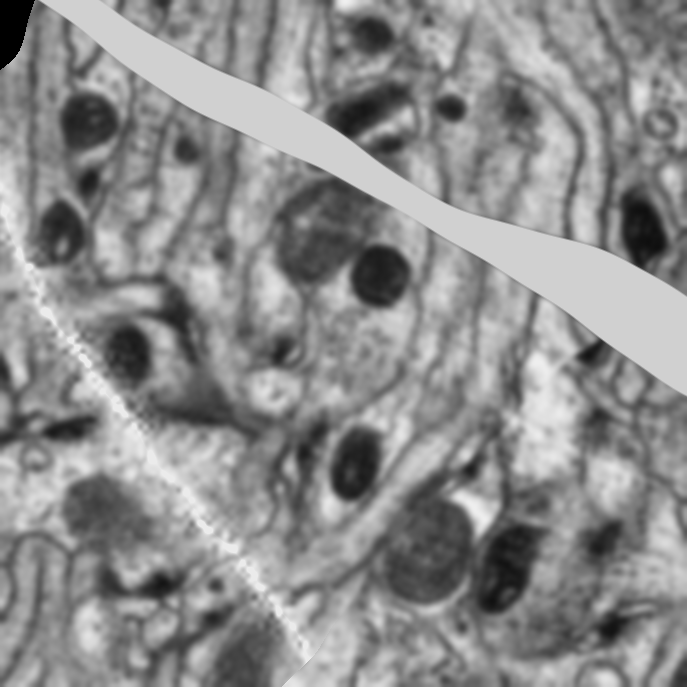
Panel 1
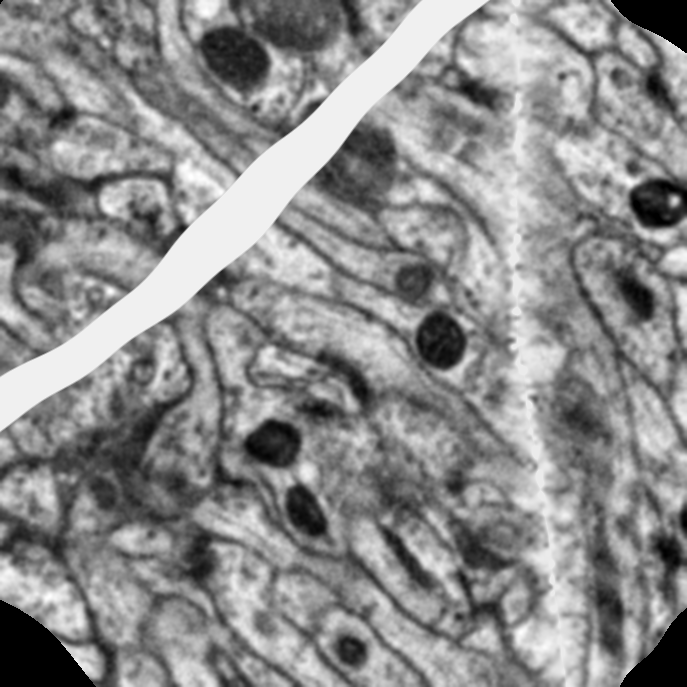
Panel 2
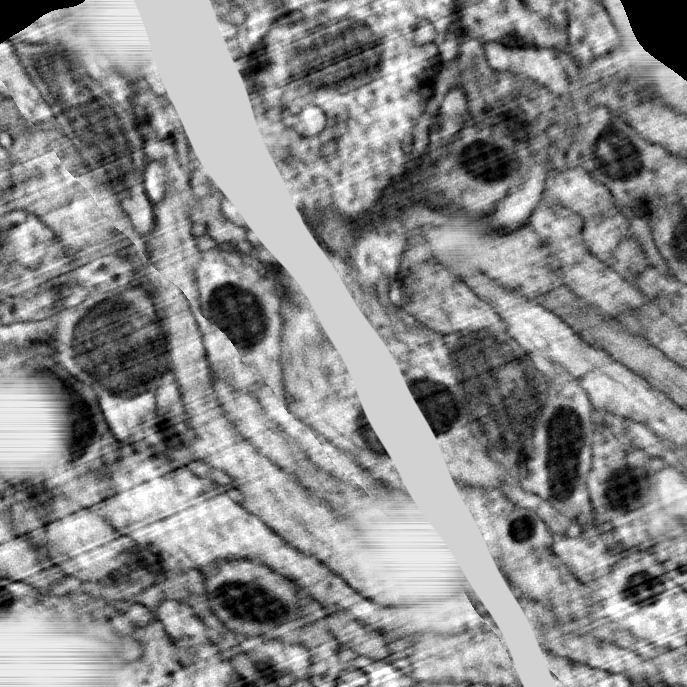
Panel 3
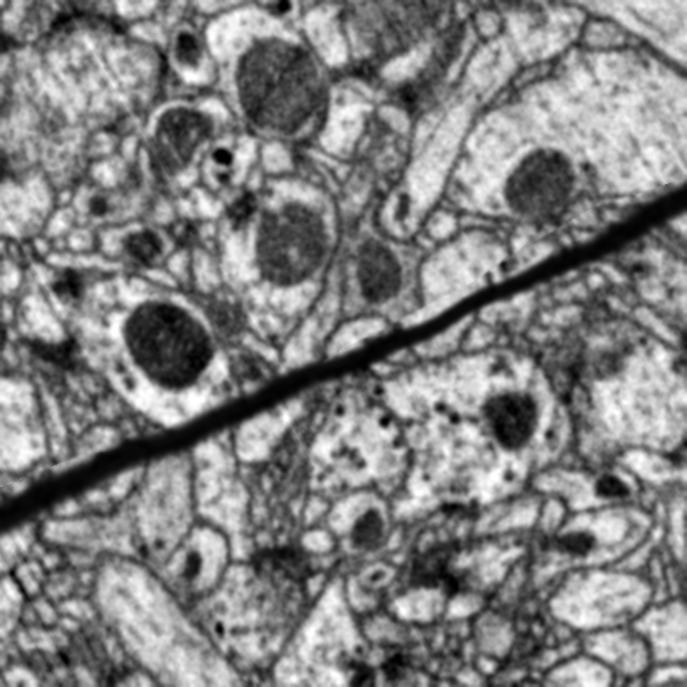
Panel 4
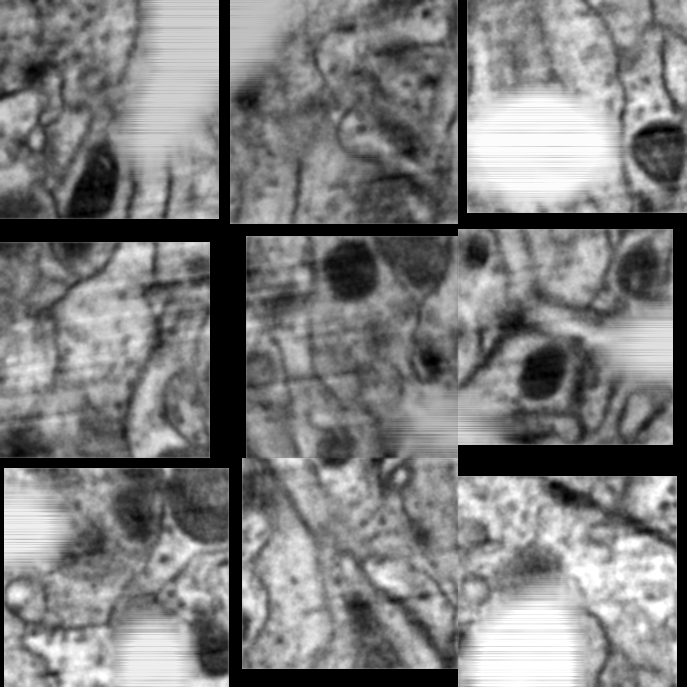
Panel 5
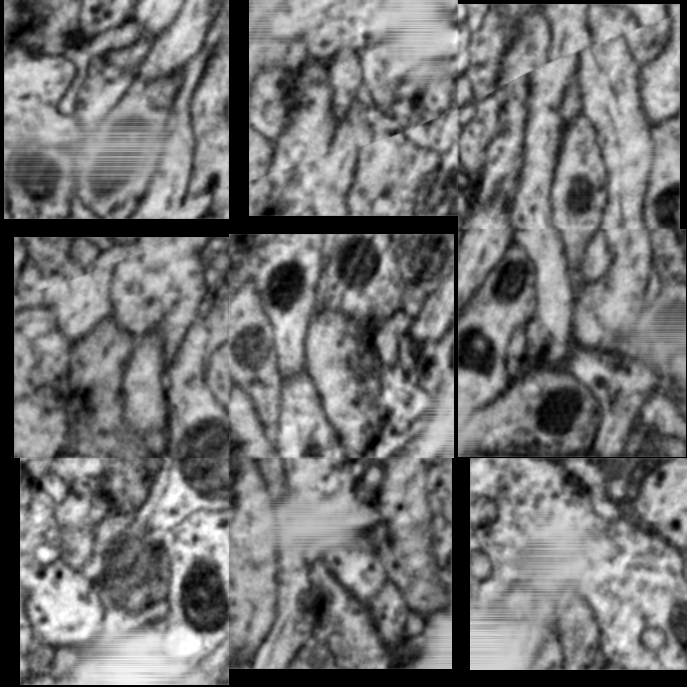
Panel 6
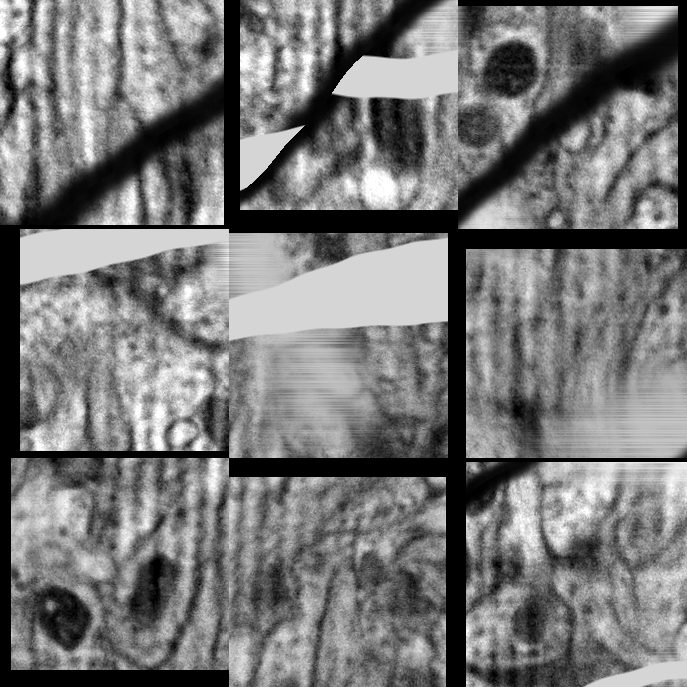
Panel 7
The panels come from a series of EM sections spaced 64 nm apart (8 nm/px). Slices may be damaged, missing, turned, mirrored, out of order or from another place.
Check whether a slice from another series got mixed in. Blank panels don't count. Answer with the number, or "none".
4

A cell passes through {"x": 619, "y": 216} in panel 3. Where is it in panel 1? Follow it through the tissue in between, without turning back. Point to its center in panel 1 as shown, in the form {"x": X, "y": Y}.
{"x": 135, "y": 203}

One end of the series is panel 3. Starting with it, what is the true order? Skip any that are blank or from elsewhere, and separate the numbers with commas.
3, 1, 5, 6, 7, 2

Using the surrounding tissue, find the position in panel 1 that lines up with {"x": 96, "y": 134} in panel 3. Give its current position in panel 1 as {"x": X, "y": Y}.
{"x": 249, "y": 657}

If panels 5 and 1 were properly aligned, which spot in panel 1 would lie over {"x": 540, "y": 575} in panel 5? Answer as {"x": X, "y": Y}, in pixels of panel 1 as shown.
{"x": 89, "y": 508}

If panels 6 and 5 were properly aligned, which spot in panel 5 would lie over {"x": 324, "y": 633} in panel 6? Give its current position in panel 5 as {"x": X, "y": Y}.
{"x": 374, "y": 641}

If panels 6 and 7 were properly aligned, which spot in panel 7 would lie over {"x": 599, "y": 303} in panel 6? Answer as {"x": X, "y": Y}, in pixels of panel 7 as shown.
{"x": 570, "y": 510}

